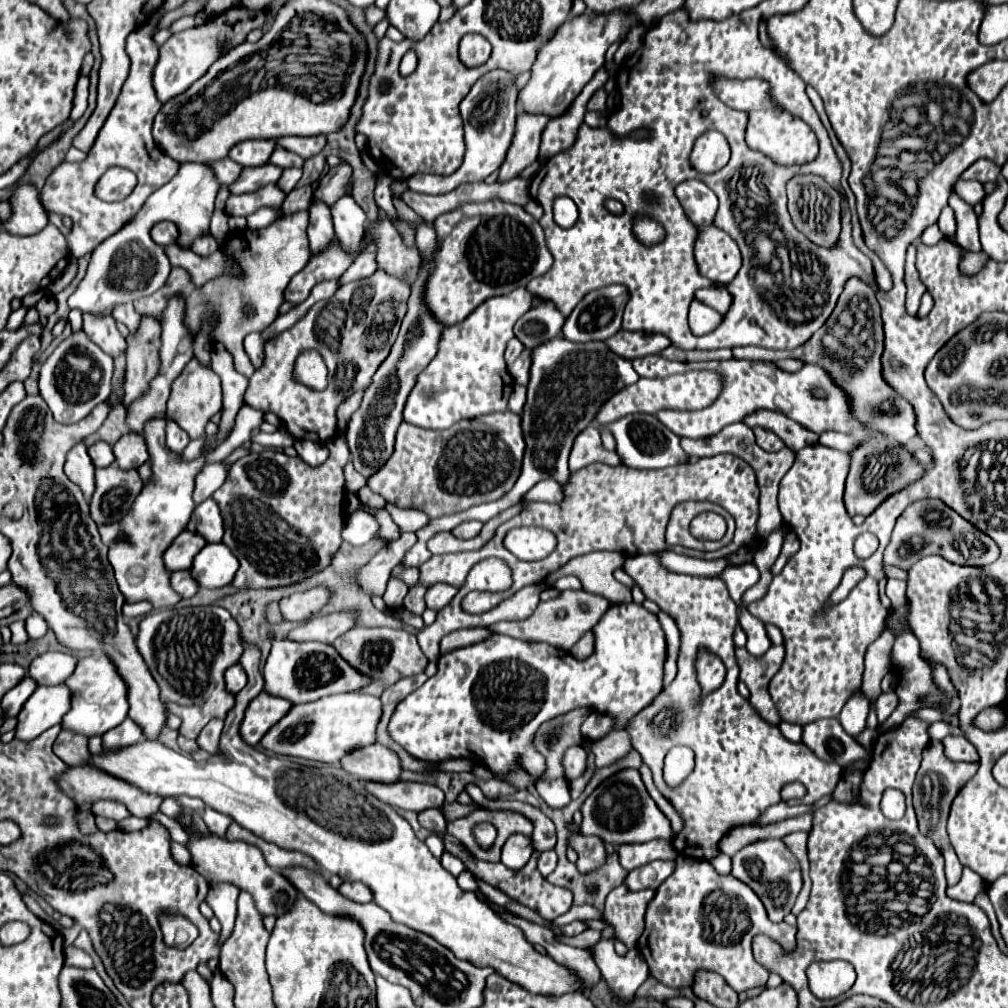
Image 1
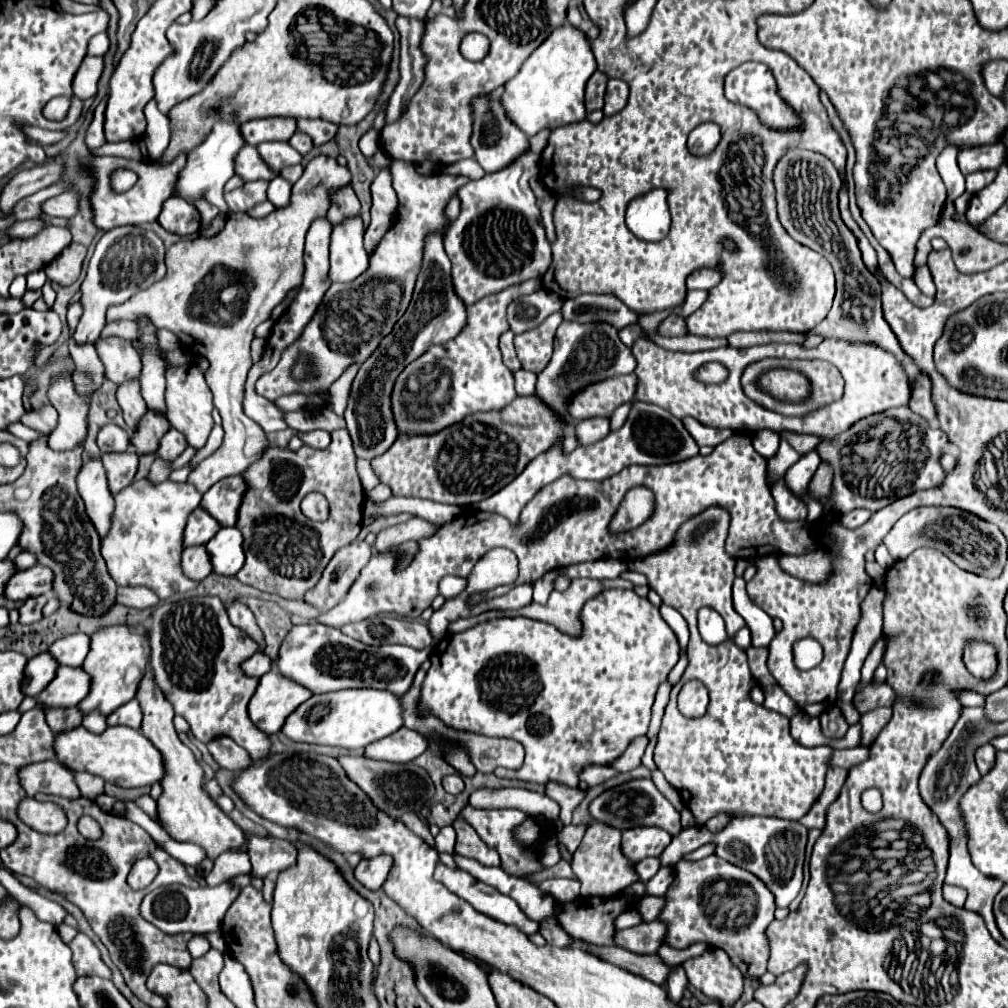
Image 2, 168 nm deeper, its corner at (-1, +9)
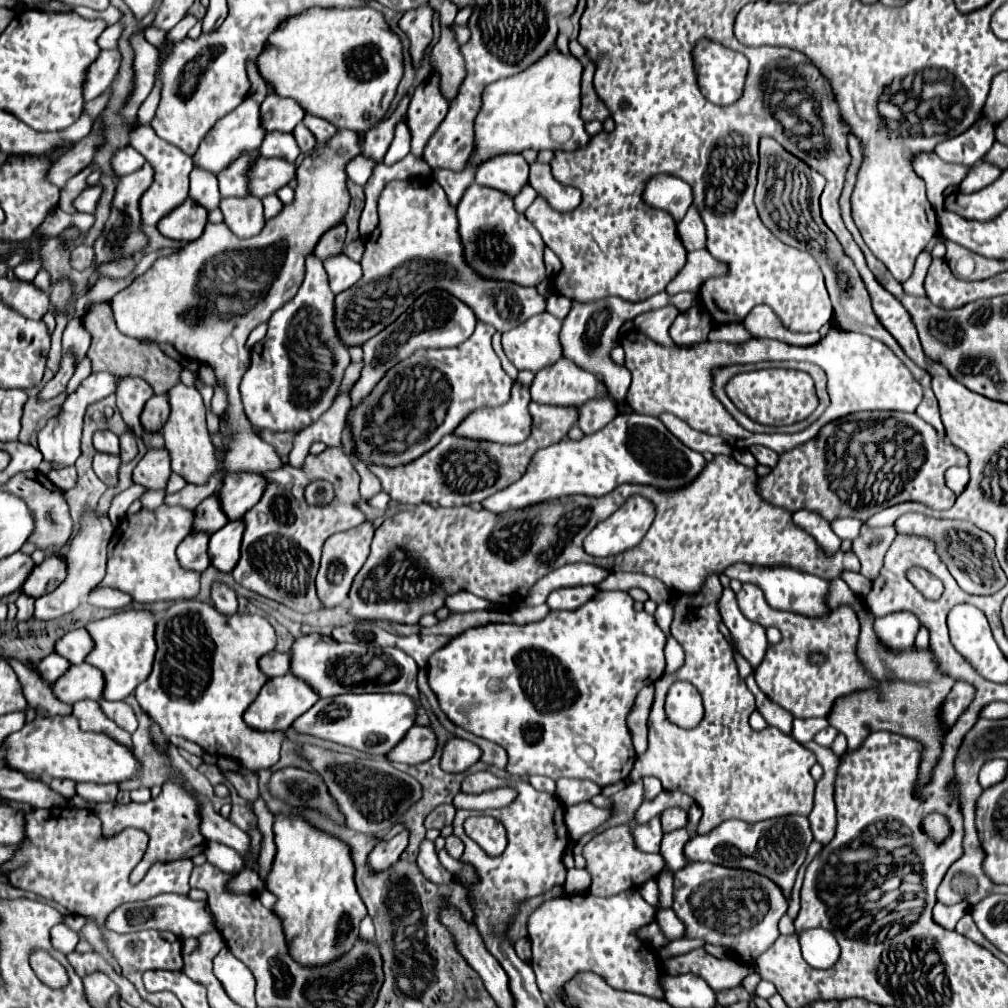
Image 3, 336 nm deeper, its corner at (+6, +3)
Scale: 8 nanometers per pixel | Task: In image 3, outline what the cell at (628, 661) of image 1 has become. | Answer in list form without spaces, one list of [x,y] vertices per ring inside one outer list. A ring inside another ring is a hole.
[[[621,590],[599,592],[595,598],[591,598],[587,604],[583,604],[581,608],[577,608],[573,612],[569,612],[569,610],[549,612],[543,620],[529,622],[525,626],[487,624],[487,626],[469,628],[467,632],[455,636],[449,642],[449,646],[443,646],[441,650],[437,650],[437,654],[433,654],[433,658],[429,658],[429,684],[431,684],[431,690],[435,692],[435,696],[441,704],[441,710],[449,716],[449,720],[453,724],[457,724],[457,726],[465,728],[467,732],[473,732],[475,736],[487,738],[487,740],[505,748],[505,752],[509,754],[509,762],[507,762],[509,774],[515,774],[515,776],[539,774],[539,776],[547,776],[551,780],[579,778],[579,780],[591,780],[599,786],[609,786],[609,784],[615,784],[619,780],[627,780],[629,772],[637,760],[637,754],[633,750],[631,734],[629,734],[625,720],[627,720],[627,714],[631,712],[631,706],[633,706],[637,692],[643,686],[653,684],[665,672],[663,648],[665,648],[665,634],[657,626],[655,616],[649,616],[647,612],[635,612],[633,598],[627,592],[621,592]]]

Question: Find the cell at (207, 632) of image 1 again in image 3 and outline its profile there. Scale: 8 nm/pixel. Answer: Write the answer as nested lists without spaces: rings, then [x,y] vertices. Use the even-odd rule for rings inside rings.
[[[181,600],[159,616],[157,622],[157,654],[153,672],[135,688],[135,698],[143,712],[169,736],[181,736],[199,744],[205,752],[215,756],[231,756],[245,770],[269,768],[279,760],[279,748],[285,740],[285,730],[253,730],[243,722],[243,714],[257,698],[261,686],[269,680],[259,668],[259,658],[275,650],[273,626],[257,614],[219,614],[213,604],[199,600]]]

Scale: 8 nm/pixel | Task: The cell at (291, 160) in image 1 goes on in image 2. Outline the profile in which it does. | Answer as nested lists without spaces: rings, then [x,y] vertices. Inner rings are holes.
[[[294,132],[294,136],[288,140],[288,144],[290,144],[294,150],[298,150],[302,156],[308,154],[308,152],[312,150],[312,146],[314,146],[312,140],[310,140],[308,136],[304,136],[302,132]]]

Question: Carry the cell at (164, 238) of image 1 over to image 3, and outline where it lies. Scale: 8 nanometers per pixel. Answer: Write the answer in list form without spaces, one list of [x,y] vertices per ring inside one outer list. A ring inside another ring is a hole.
[[[187,198],[171,214],[161,218],[157,226],[165,238],[179,240],[179,242],[191,242],[203,234],[205,224],[207,224],[207,210],[195,200]]]

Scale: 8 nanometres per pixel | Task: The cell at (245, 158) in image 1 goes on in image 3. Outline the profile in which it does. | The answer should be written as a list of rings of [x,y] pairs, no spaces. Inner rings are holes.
[[[267,94],[261,104],[261,122],[265,130],[293,132],[293,128],[303,120],[305,110],[293,98],[283,98],[279,94]]]

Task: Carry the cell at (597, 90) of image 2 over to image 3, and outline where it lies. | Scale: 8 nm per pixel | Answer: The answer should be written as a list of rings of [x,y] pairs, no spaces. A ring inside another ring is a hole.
[[[587,62],[585,68],[583,68],[583,82],[581,82],[581,118],[585,122],[589,120],[599,120],[599,122],[605,122],[611,112],[607,110],[607,106],[597,98],[595,90],[593,90],[593,72],[595,72],[595,62]]]

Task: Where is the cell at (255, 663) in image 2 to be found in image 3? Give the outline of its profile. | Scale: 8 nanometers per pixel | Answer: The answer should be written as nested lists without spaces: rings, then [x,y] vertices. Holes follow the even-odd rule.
[[[269,652],[267,656],[263,656],[259,660],[259,666],[261,670],[267,674],[267,676],[283,676],[289,672],[289,664],[291,662],[291,654],[289,652]]]

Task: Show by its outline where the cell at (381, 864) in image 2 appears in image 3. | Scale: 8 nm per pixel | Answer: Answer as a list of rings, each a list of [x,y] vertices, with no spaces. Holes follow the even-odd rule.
[[[409,830],[399,832],[397,836],[393,836],[391,840],[381,842],[379,846],[375,846],[375,850],[369,854],[369,862],[375,870],[387,870],[389,864],[397,862],[399,856],[403,854],[403,850],[409,844]]]

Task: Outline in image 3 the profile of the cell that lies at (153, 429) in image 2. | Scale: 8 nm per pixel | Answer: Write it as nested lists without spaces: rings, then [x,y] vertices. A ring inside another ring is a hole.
[[[159,394],[159,396],[151,396],[145,404],[145,410],[141,414],[141,422],[147,430],[153,430],[153,432],[159,432],[163,422],[169,418],[169,400],[167,400],[167,394]]]

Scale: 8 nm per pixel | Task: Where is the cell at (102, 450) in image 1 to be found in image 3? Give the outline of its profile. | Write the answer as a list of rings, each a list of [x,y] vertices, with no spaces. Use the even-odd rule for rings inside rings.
[[[97,432],[93,436],[93,444],[95,450],[99,452],[107,452],[107,454],[119,454],[119,438],[113,432]]]

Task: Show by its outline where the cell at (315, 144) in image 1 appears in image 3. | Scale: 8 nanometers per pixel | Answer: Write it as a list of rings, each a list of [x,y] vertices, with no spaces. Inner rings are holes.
[[[305,114],[303,124],[313,132],[317,142],[327,142],[327,138],[337,132],[337,128],[331,122],[327,122],[327,120],[319,118],[319,116],[313,116],[313,114]]]

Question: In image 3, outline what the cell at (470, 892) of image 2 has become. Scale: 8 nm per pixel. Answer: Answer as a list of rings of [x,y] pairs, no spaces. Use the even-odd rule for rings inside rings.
[[[423,840],[419,846],[419,854],[417,854],[417,864],[421,868],[421,872],[437,884],[453,884],[453,876],[441,866],[439,858],[437,858],[437,850],[435,844],[431,840]]]

